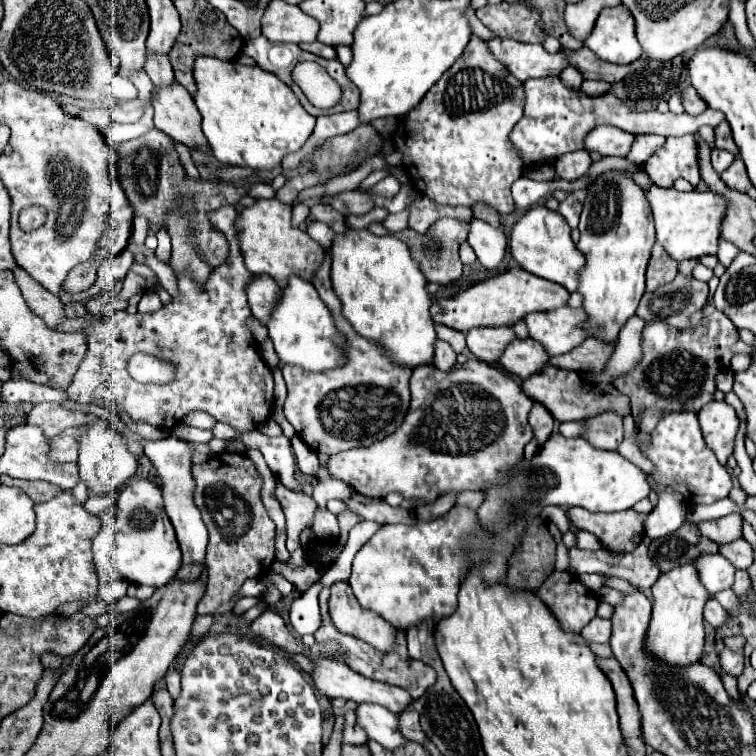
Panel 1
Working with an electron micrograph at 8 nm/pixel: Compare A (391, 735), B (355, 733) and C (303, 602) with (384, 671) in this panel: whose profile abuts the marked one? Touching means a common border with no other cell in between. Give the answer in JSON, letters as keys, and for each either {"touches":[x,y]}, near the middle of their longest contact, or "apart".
{"A":"apart","B":"apart","C":{"touches":[320,613]}}

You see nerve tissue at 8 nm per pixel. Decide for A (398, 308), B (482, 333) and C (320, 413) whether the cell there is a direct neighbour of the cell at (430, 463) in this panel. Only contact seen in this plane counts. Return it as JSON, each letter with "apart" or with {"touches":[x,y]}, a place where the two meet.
{"A":{"touches":[421,365]},"B":{"touches":[483,360]},"C":{"touches":[388,434]}}

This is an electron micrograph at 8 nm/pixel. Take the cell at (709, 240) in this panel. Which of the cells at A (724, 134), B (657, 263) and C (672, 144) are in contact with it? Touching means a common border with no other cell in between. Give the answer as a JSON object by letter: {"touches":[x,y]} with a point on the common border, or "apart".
{"A":"apart","B":{"touches":[666,252]},"C":{"touches":[663,186]}}

